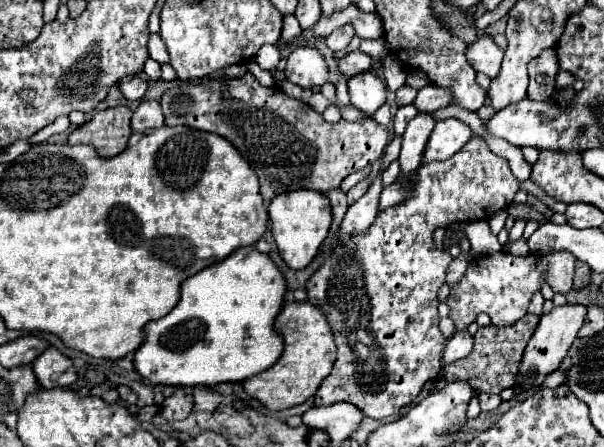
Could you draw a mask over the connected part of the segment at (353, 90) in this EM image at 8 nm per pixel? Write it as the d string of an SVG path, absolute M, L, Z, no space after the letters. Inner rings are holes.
M370 70L350 78L348 88L350 88L352 106L364 112L366 116L374 116L374 112L386 102L386 86Z

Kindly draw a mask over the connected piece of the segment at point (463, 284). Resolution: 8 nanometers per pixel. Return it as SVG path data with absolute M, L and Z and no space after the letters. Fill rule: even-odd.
M494 252L490 256L476 256L470 260L464 276L458 284L450 286L446 304L450 308L450 318L456 330L466 330L480 312L492 318L494 326L510 326L528 312L528 304L534 292L542 290L542 278L550 284L554 292L568 294L572 290L576 258L570 252L550 252L544 256L528 254L524 258L512 256L510 252Z

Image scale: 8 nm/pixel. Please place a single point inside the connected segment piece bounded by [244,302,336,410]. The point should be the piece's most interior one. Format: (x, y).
(310, 352)

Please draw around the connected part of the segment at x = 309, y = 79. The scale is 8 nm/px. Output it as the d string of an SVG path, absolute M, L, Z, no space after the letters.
M296 48L286 66L286 78L300 88L316 88L328 82L328 66L316 48Z

